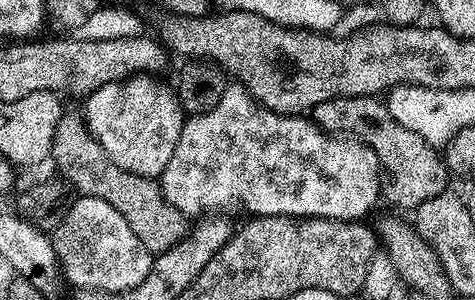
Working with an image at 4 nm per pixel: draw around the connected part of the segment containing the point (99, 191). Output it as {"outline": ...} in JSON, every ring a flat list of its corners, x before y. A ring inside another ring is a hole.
{"outline":[[84,124,58,125,51,161,57,164,57,169,61,172,58,174,68,181,80,196,98,197,103,199,103,203,111,203,111,207,115,207,115,211,119,211,119,215,127,219,127,227,131,227,131,231,139,235,139,243,143,243,149,253,165,253,180,244,190,232,190,222,184,213,167,203,160,184,156,180,123,171,118,165,111,163,103,147,99,147,99,143,90,136]]}

